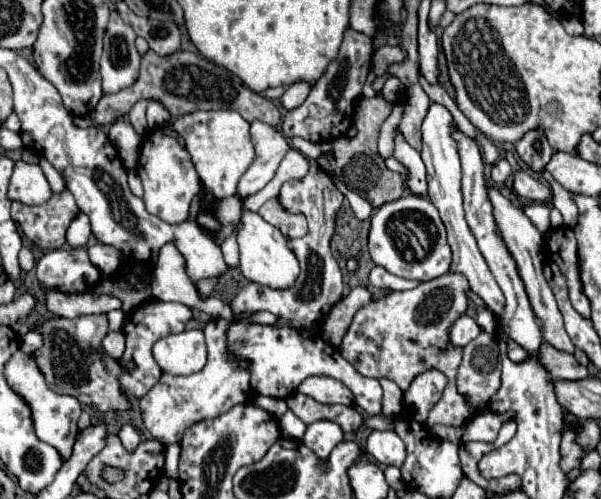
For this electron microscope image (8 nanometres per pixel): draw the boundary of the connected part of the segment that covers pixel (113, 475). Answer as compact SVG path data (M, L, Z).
M103 467L101 469L101 477L107 481L107 483L117 483L117 481L121 481L123 477L125 477L125 471L123 469L119 469L119 467Z

